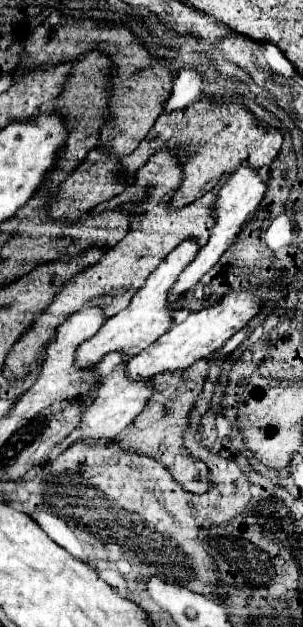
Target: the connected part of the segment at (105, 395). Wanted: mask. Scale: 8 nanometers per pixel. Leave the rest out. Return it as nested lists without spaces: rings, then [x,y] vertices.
[[[112,351],[108,355],[104,355],[104,359],[96,365],[98,375],[102,375],[102,379],[100,379],[102,387],[100,387],[94,403],[82,417],[82,423],[80,423],[80,429],[82,429],[80,439],[82,441],[98,441],[98,439],[118,437],[136,419],[136,415],[140,415],[140,411],[150,401],[150,397],[156,393],[150,379],[132,381],[128,371],[124,371],[126,363],[128,363],[128,359],[120,351]]]

